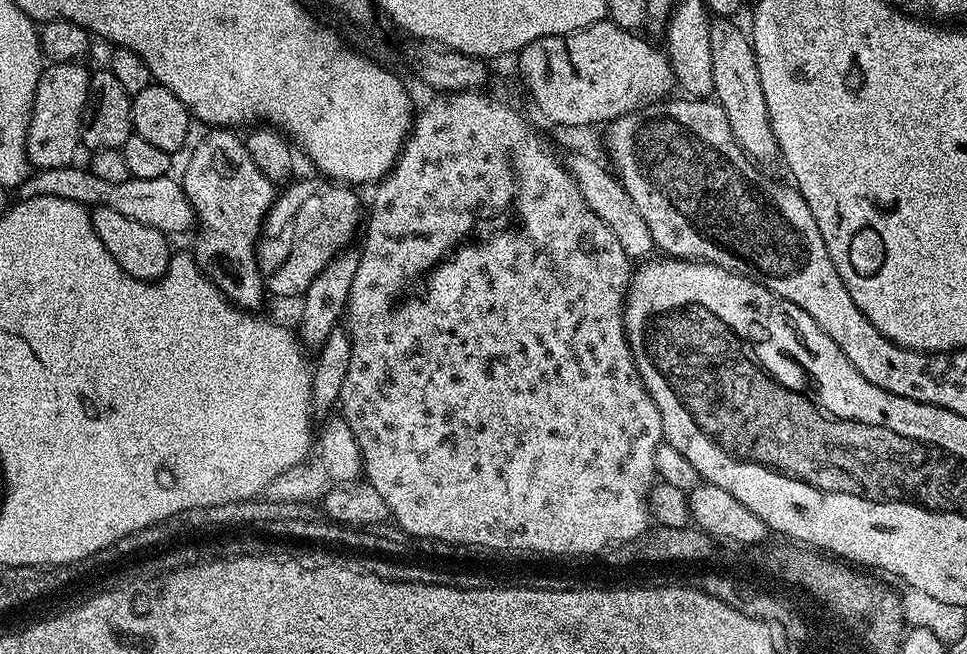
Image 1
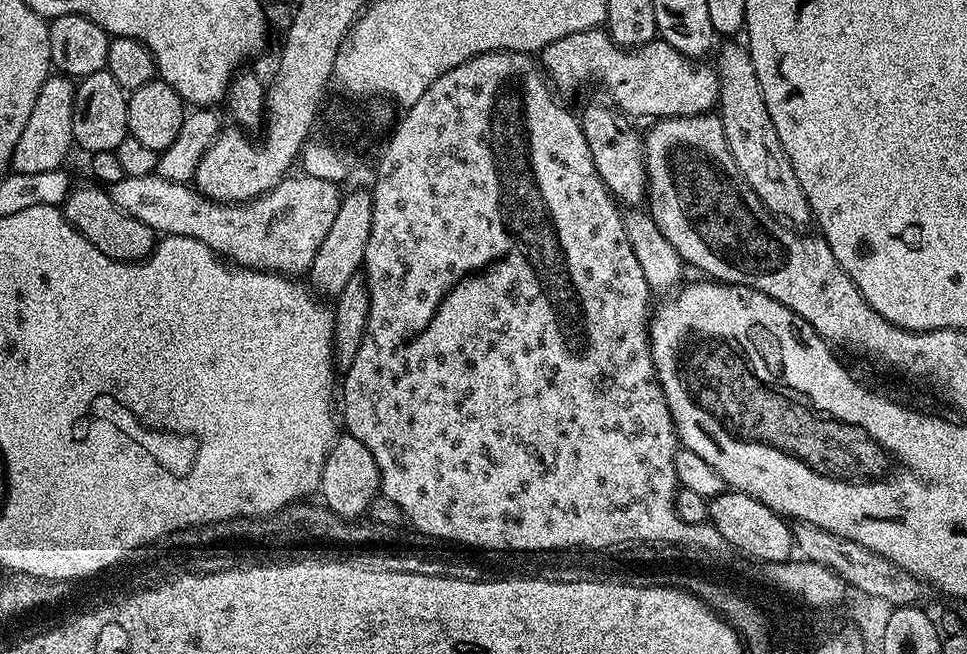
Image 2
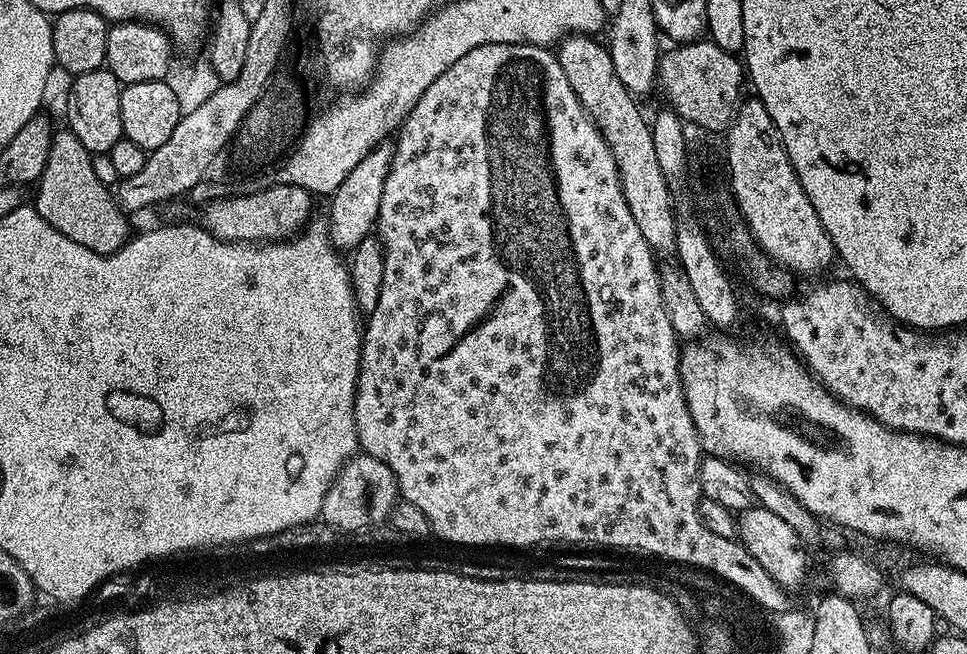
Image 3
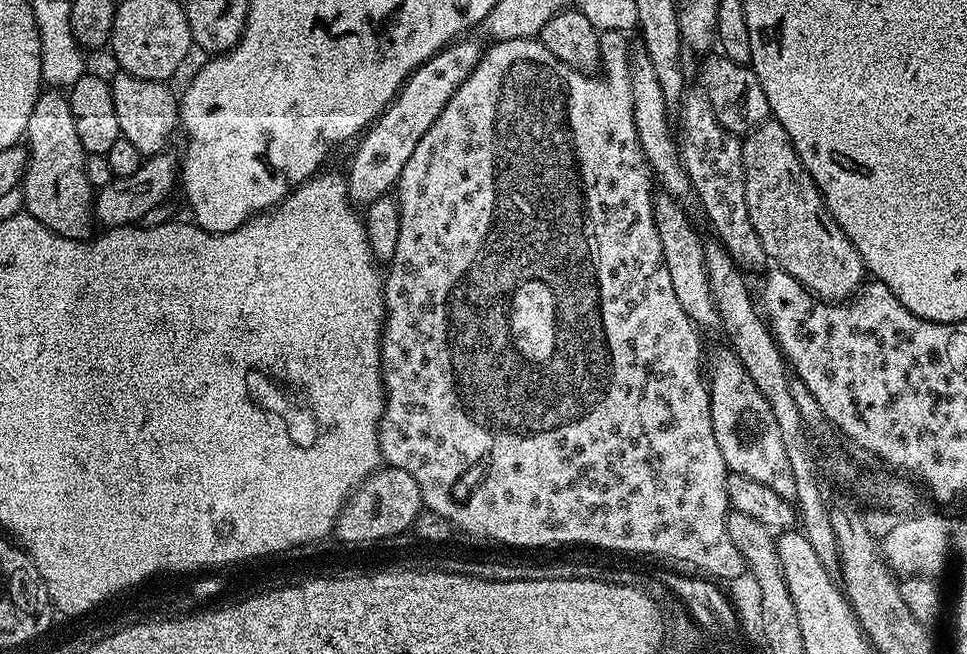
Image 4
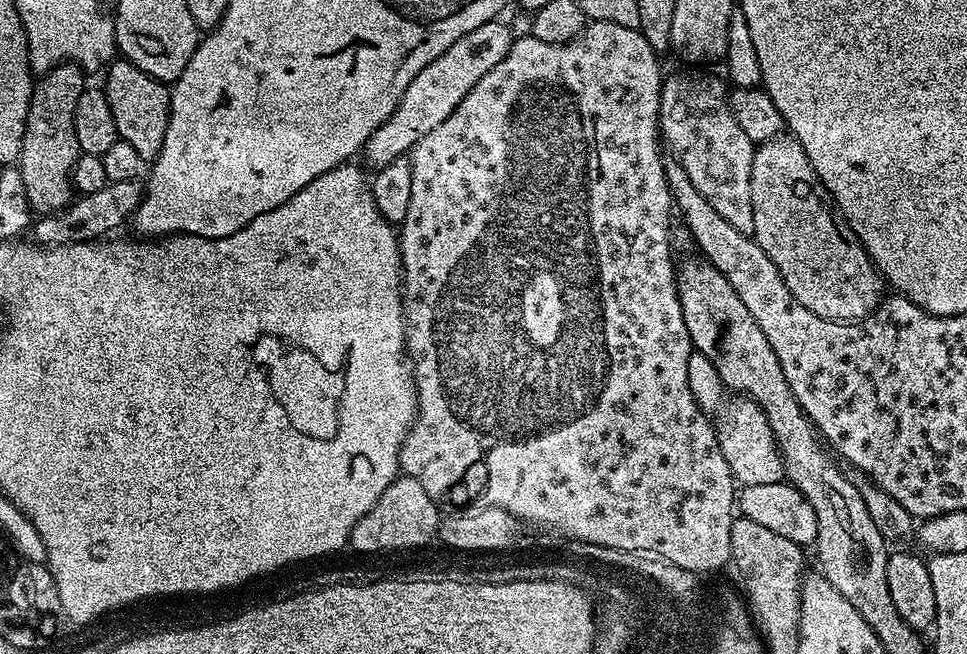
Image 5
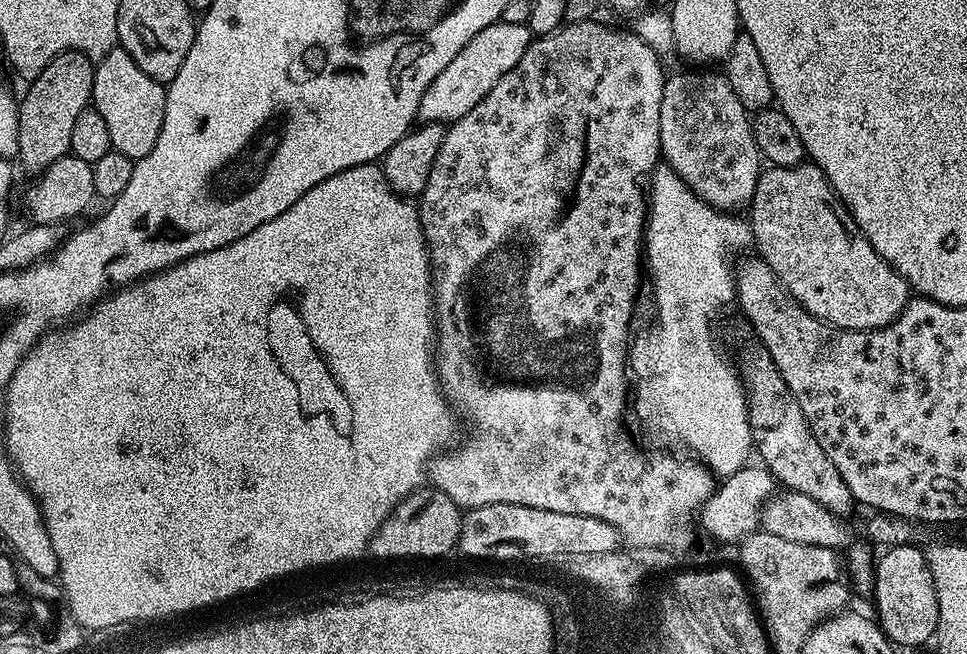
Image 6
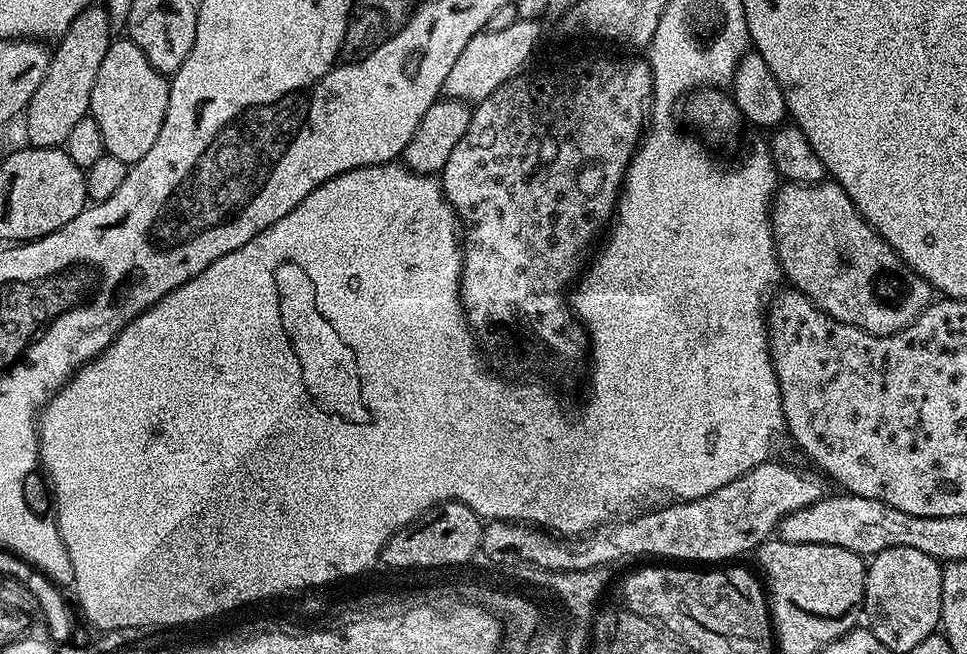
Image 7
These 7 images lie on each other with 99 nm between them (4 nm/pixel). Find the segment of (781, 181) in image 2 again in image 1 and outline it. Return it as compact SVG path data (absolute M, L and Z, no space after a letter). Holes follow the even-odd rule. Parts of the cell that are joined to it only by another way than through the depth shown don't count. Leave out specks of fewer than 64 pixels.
M718 16L709 19L710 55L714 70L714 99L726 110L730 130L736 145L757 165L772 164L781 159L778 138L770 126L770 114L766 110L766 94L762 94L762 82L758 78L758 62L752 49L749 33L736 25L735 19Z

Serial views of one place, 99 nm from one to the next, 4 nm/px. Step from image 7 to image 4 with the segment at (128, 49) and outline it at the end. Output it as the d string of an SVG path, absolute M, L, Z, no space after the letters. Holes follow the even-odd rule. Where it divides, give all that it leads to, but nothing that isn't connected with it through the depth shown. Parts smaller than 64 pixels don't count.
M123 70L117 73L116 77L111 77L110 83L121 137L132 143L140 151L141 157L156 156L169 147L172 135L178 132L180 106L177 93L172 93L167 83L131 76Z

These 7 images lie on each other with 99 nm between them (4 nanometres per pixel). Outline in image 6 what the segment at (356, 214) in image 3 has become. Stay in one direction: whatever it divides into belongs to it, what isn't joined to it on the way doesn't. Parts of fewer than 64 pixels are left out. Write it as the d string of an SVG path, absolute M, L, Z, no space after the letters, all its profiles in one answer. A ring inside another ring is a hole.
M501 19L495 24L486 26L486 30L478 30L462 50L458 50L450 66L430 82L426 94L422 94L422 102L418 106L418 117L426 124L449 125L452 121L462 118L462 114L470 114L490 90L514 66L518 66L518 58L526 54L526 50L534 39L533 32L527 24L515 24Z

